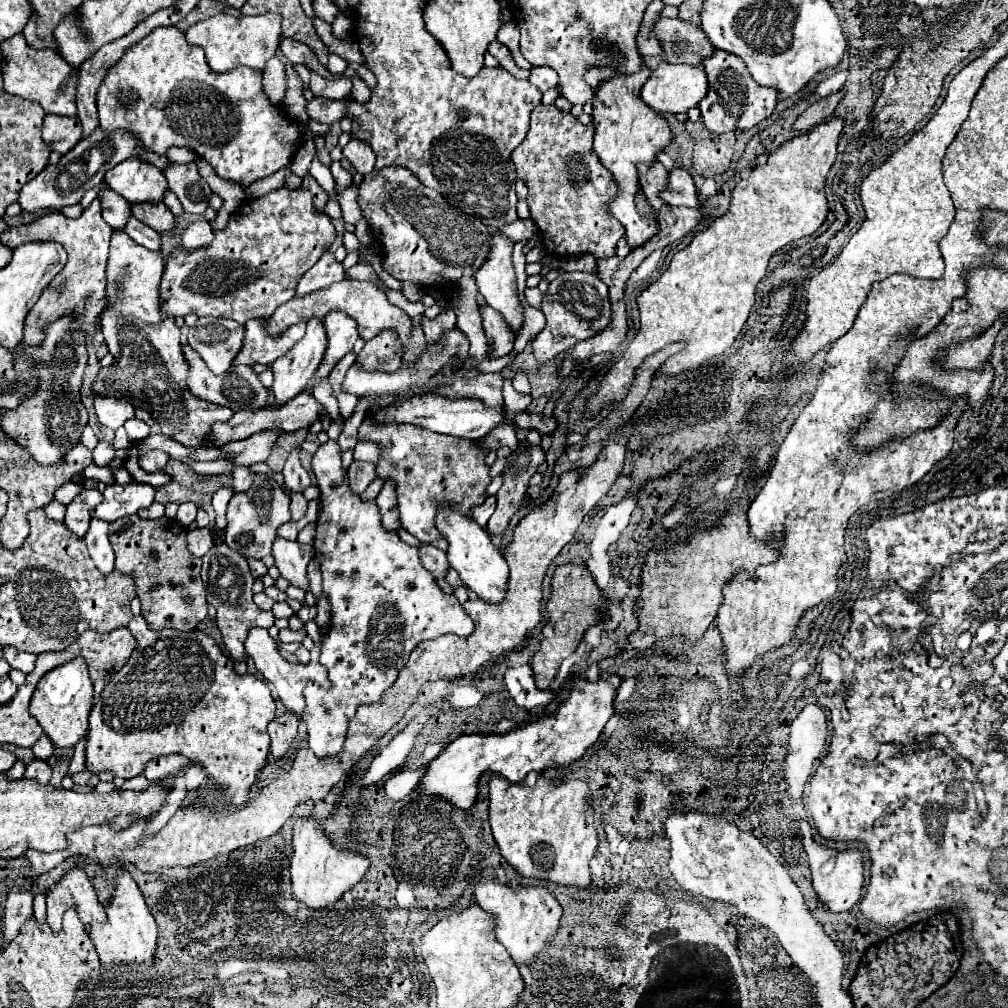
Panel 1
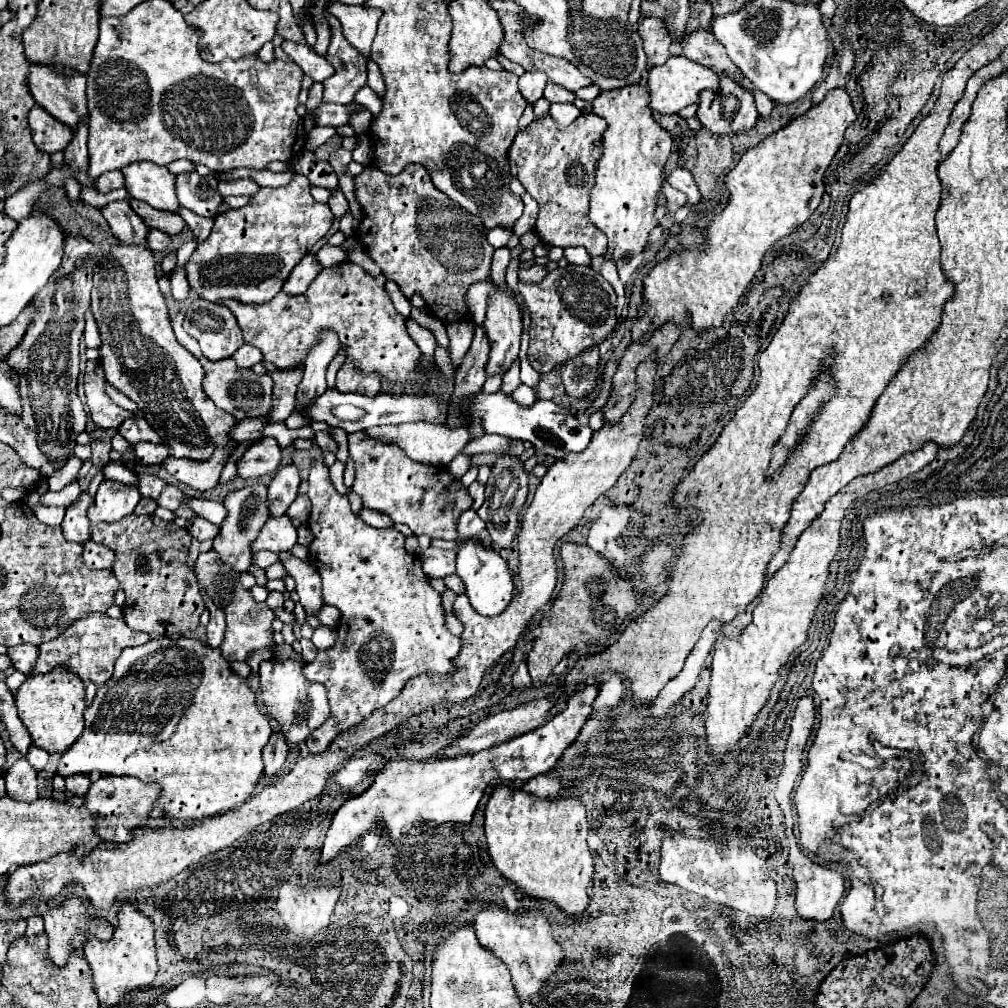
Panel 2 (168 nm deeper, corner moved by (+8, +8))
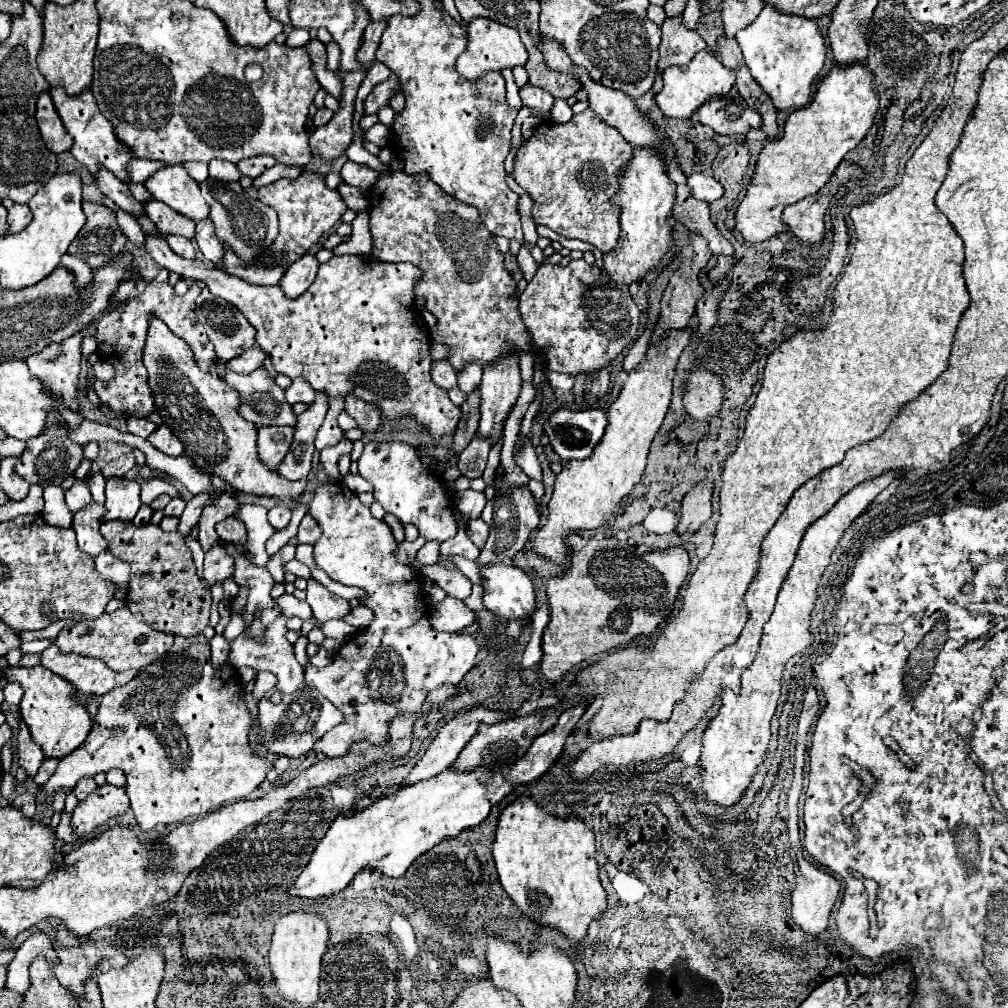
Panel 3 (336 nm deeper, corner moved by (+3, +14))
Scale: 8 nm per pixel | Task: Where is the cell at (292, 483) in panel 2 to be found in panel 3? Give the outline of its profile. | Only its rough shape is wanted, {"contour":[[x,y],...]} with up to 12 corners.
{"contour":[[278,504],[268,510],[268,520],[274,528],[286,528],[290,508]]}

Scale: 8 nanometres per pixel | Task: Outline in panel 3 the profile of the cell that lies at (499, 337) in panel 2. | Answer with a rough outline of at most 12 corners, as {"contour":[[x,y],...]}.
{"contour":[[518,356],[484,368],[480,436],[498,440],[518,398]]}

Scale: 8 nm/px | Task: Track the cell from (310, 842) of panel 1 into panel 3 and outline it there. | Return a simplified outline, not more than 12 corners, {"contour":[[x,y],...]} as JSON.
{"contour":[[322,914],[274,922],[270,968],[278,992],[318,1000],[330,938]]}

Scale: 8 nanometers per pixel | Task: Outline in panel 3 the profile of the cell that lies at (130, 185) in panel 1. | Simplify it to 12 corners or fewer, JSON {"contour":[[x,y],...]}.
{"contour":[[184,166],[144,182],[152,198],[202,220],[208,204]]}

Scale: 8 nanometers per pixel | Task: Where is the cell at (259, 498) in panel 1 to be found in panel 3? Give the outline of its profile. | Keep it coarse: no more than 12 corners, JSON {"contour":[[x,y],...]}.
{"contour":[[228,542],[206,552],[202,576],[208,584],[232,576]]}

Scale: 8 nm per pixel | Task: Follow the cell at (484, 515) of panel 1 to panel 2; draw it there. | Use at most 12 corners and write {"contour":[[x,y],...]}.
{"contour":[[475,510],[457,518],[457,542],[473,540],[485,530]]}

